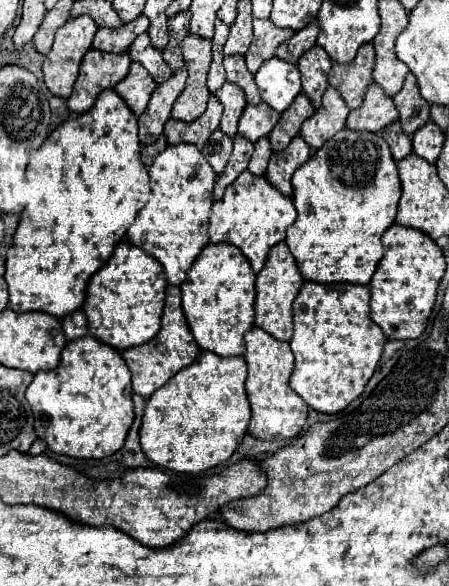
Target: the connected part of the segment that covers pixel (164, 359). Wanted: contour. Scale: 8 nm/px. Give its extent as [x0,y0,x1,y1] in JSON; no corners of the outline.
[121,285,199,397]

